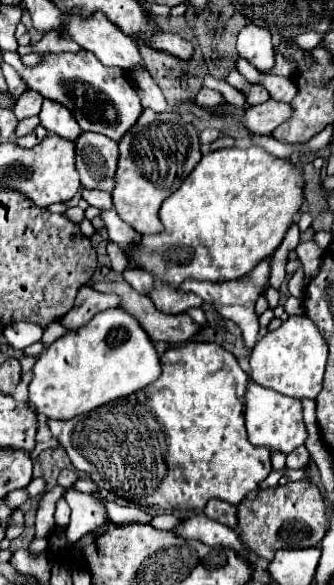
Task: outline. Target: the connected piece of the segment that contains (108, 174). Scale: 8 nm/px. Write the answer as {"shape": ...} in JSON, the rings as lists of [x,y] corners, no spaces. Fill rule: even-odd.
{"shape":[[[82,132],[76,142],[76,166],[82,186],[112,192],[118,168],[118,144],[102,134]]]}

